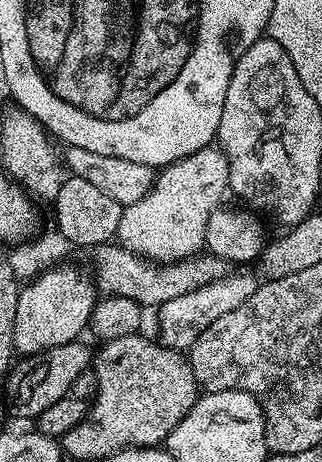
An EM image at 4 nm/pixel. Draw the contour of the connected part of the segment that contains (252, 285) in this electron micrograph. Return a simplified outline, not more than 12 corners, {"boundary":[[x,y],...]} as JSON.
{"boundary":[[229,273],[157,309],[158,342],[191,346],[258,289]]}

